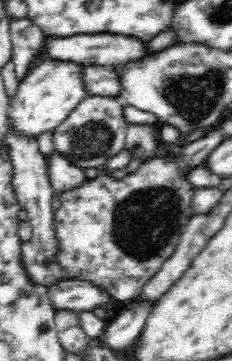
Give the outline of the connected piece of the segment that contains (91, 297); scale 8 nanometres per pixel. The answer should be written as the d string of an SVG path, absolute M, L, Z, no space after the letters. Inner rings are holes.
M66 279L46 288L48 297L52 299L54 310L70 309L82 312L92 312L96 308L110 304L113 298L106 289L90 281Z

